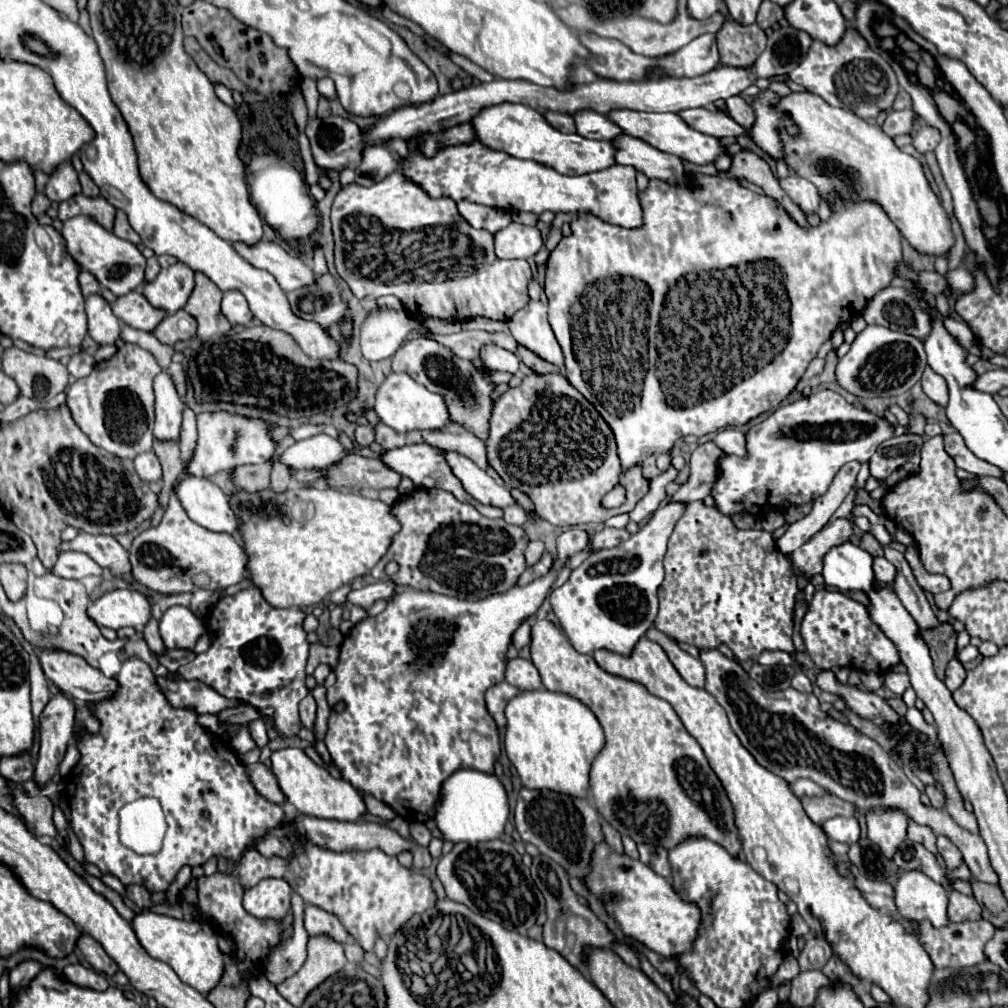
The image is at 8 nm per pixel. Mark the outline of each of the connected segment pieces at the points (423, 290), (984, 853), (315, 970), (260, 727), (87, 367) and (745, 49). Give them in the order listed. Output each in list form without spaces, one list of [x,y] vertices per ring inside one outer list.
[[[394,171],[372,187],[362,187],[358,183],[342,185],[334,197],[330,217],[336,271],[358,299],[396,295],[412,317],[440,317],[452,321],[464,321],[476,315],[494,321],[508,321],[530,301],[526,287],[532,279],[532,271],[528,261],[498,259],[494,255],[492,233],[470,227],[468,221],[458,213],[452,199],[428,197],[418,185],[404,179],[400,171]]]
[[[700,649],[698,659],[706,667],[706,687],[704,689],[724,707],[734,733],[738,735],[742,745],[752,753],[752,757],[762,767],[766,767],[768,771],[776,773],[778,777],[782,777],[786,781],[796,781],[796,779],[802,779],[802,777],[812,779],[814,783],[824,787],[828,793],[832,793],[832,795],[836,795],[844,801],[850,801],[860,809],[872,809],[872,807],[896,807],[896,809],[900,809],[902,813],[906,813],[916,823],[932,827],[932,831],[936,835],[948,835],[952,839],[952,843],[956,843],[956,847],[962,851],[964,863],[970,867],[972,875],[978,881],[998,885],[998,875],[990,865],[990,857],[988,857],[988,849],[986,849],[984,839],[980,835],[972,835],[970,831],[964,831],[960,825],[956,825],[954,819],[948,815],[948,811],[922,805],[920,803],[920,791],[908,781],[900,763],[896,763],[888,755],[888,751],[884,751],[874,739],[866,737],[864,733],[860,733],[852,725],[844,725],[844,723],[832,719],[830,715],[826,715],[820,709],[820,701],[816,699],[816,695],[800,693],[800,691],[788,687],[784,691],[774,691],[774,705],[772,705],[766,691],[758,683],[752,683],[752,679],[748,679],[748,673],[740,667],[740,663],[736,659],[724,657],[718,649]]]
[[[314,935],[308,939],[306,963],[300,967],[296,975],[276,985],[276,989],[288,1003],[300,1007],[304,995],[308,995],[308,991],[312,991],[316,983],[322,983],[328,975],[334,975],[344,965],[344,945],[328,935]]]
[[[254,719],[248,723],[248,729],[250,729],[250,735],[252,739],[256,741],[258,747],[264,747],[268,745],[268,737],[266,737],[266,723],[262,719]]]
[[[76,353],[76,355],[72,355],[70,361],[68,361],[68,371],[70,371],[74,377],[80,379],[80,377],[90,375],[92,369],[94,369],[94,365],[96,365],[96,359],[94,359],[92,355],[88,355],[88,353]]]
[[[726,15],[722,29],[716,33],[716,45],[722,65],[748,67],[764,51],[766,33],[756,23],[742,25]]]

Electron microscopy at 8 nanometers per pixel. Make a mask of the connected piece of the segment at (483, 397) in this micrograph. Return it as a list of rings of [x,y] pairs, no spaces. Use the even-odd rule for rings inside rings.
[[[416,337],[406,341],[396,355],[392,357],[392,371],[394,373],[408,373],[416,383],[424,385],[428,391],[438,393],[448,407],[452,409],[450,421],[464,427],[466,431],[474,433],[478,439],[486,441],[490,433],[490,415],[492,415],[492,393],[494,383],[490,381],[490,371],[484,367],[482,371],[472,365],[472,361],[460,359],[448,347],[440,345],[432,337]]]

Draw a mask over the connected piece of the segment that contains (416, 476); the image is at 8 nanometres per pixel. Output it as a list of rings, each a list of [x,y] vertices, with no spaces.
[[[406,445],[406,447],[398,447],[398,449],[388,449],[388,451],[384,451],[384,453],[380,455],[380,461],[382,461],[388,469],[400,473],[402,477],[412,479],[412,483],[414,483],[416,487],[424,487],[424,489],[440,487],[440,489],[446,489],[446,491],[450,491],[456,499],[474,505],[482,515],[486,515],[488,518],[498,519],[502,518],[504,515],[504,511],[502,511],[500,507],[482,505],[482,503],[478,503],[476,499],[472,499],[472,497],[460,487],[460,481],[452,475],[452,471],[450,471],[448,463],[444,463],[444,457],[440,455],[440,451],[438,451],[438,449],[432,449],[430,445]]]

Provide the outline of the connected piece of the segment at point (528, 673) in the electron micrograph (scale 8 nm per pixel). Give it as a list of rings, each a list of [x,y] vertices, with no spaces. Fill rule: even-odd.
[[[522,657],[508,659],[504,679],[506,679],[506,683],[512,683],[520,691],[542,689],[542,681],[540,681],[540,675],[538,675],[534,663],[528,659],[522,659]]]

